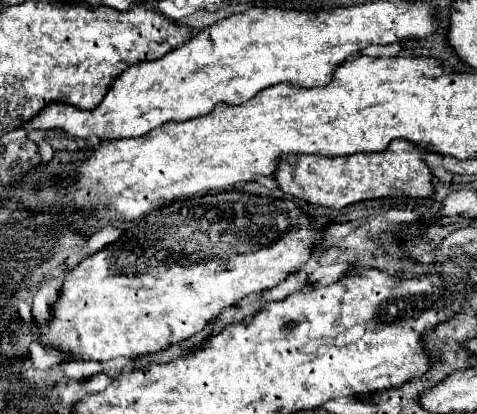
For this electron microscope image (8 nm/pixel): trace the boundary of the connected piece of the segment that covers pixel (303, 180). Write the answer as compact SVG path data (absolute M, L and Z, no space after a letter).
M397 139L381 153L355 153L349 157L287 155L277 163L275 181L283 193L331 209L343 209L351 203L379 197L427 197L433 193L433 185L423 153L413 143Z

